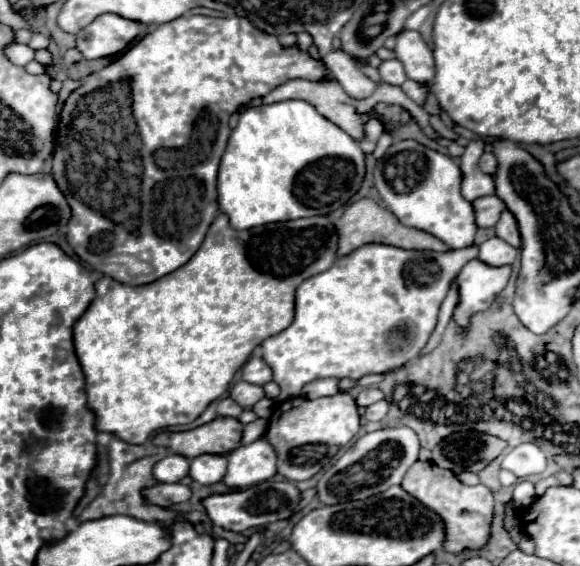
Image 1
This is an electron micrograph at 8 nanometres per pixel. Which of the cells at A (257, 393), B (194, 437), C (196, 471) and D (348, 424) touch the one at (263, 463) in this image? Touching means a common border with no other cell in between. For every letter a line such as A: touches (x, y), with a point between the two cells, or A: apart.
A: apart
B: touches (233, 450)
C: touches (226, 468)
D: touches (275, 452)

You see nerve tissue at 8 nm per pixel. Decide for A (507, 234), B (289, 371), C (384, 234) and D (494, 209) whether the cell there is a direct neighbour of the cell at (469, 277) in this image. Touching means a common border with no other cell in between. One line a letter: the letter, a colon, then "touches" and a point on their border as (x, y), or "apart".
A: apart
B: touches (463, 266)
C: apart
D: apart

